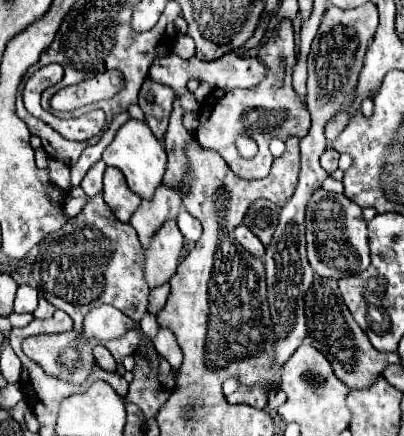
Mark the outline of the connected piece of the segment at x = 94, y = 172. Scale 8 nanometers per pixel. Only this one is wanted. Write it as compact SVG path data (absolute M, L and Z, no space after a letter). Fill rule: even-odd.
M97 162L97 164L87 172L87 176L83 178L81 188L85 190L85 194L87 194L89 198L95 198L95 196L101 192L101 178L103 178L103 170L105 170L105 162Z

